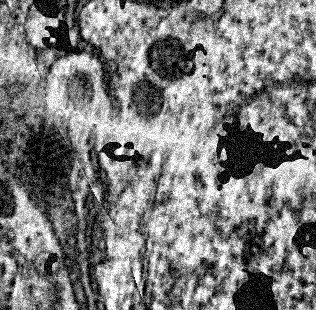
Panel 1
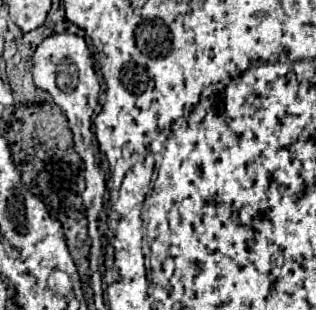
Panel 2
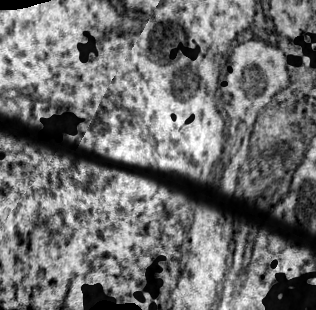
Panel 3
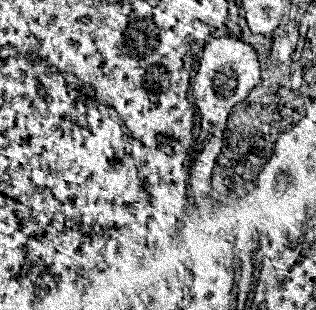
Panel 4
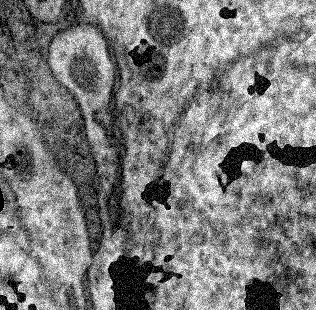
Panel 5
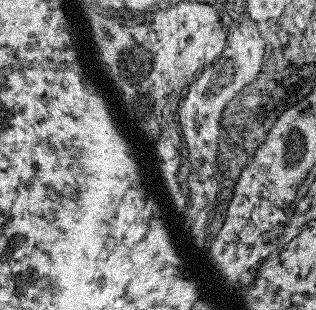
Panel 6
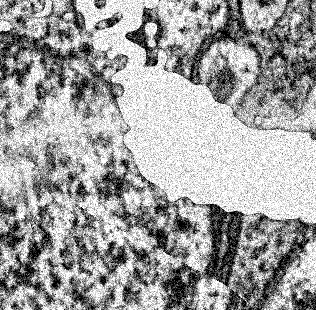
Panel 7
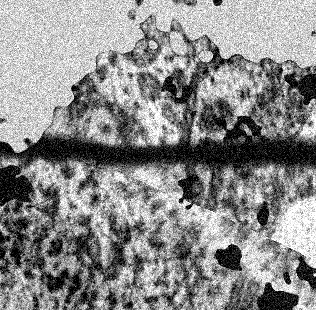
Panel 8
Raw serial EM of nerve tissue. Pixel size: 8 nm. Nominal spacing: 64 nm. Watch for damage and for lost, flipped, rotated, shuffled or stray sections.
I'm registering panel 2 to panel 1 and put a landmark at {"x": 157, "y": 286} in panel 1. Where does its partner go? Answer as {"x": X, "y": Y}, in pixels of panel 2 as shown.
{"x": 159, "y": 272}

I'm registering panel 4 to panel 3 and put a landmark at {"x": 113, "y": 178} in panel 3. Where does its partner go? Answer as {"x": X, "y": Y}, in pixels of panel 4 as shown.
{"x": 103, "y": 215}

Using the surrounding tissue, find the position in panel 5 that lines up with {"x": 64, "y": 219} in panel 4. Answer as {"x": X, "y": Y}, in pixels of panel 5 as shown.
{"x": 242, "y": 227}

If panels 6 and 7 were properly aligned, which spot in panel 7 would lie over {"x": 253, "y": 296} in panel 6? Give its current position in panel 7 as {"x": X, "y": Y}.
{"x": 282, "y": 296}

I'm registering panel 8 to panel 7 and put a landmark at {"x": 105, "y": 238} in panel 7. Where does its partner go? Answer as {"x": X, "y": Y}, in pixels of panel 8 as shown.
{"x": 110, "y": 212}

